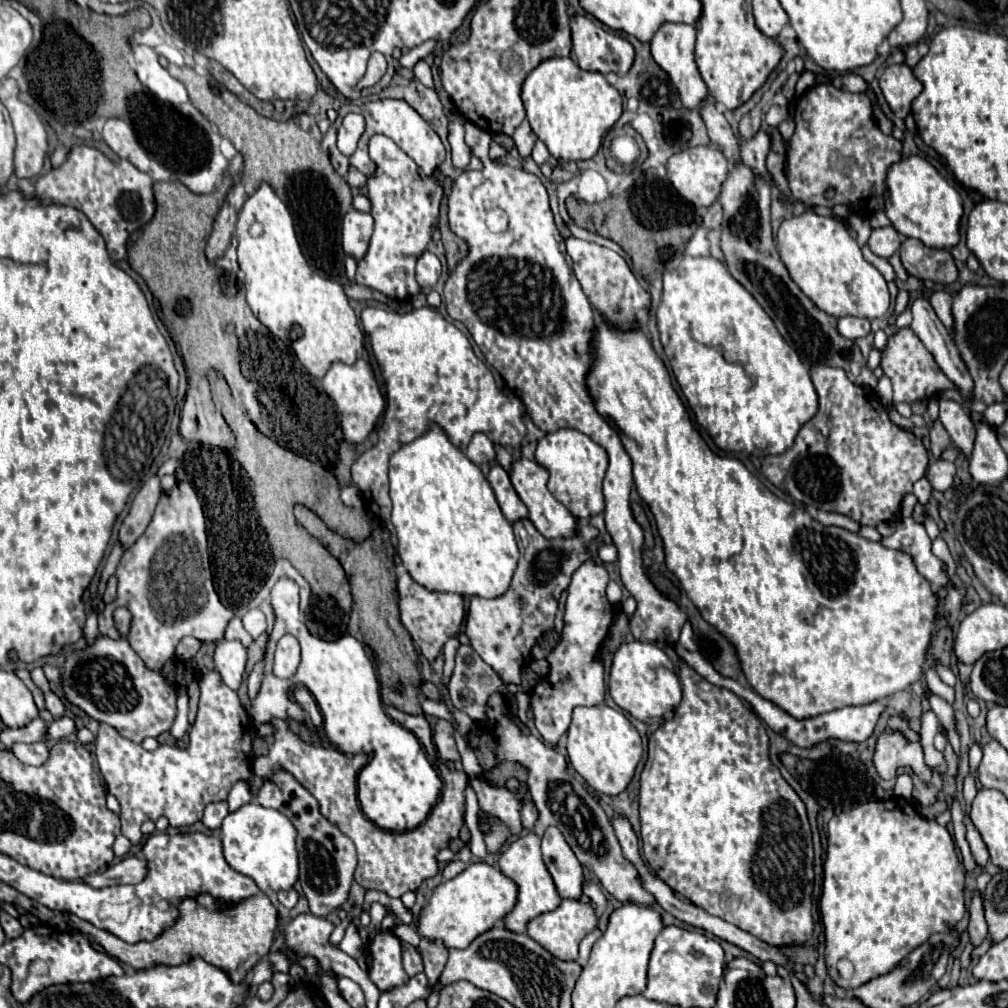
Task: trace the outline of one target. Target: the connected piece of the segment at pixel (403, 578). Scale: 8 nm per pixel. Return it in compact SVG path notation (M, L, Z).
M398 565L398 595L400 595L400 617L404 627L408 629L408 633L414 639L414 645L420 649L420 653L428 659L434 661L440 653L444 643L450 637L458 637L460 633L460 625L464 621L464 597L462 595L454 595L454 593L432 593L428 589L424 589L422 585L418 585L408 571Z

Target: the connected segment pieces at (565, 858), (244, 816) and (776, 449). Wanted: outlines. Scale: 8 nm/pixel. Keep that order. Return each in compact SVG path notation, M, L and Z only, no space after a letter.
M548 827L542 837L542 857L550 871L560 897L578 899L582 895L582 865L572 853L558 827Z
M246 803L240 809L228 813L222 821L222 849L226 863L254 879L260 891L286 891L298 879L298 853L296 853L296 829L286 815L276 809L262 807L258 803Z
M684 255L682 261L678 263L678 267L670 269L664 273L664 293L662 293L662 303L656 311L656 321L658 321L658 329L660 329L660 339L664 345L664 353L672 365L674 377L684 393L684 397L688 399L688 405L692 407L696 421L710 433L710 437L716 441L716 445L724 451L748 451L748 453L770 453L770 455L778 455L784 453L788 447L792 447L796 433L800 431L800 427L804 423L808 423L818 409L818 395L816 389L812 385L810 373L804 367L804 363L800 361L798 353L782 339L782 335L778 333L778 329L774 327L774 321L766 315L766 311L758 305L758 301L728 273L728 269L724 267L724 263L720 263L714 257L688 257Z

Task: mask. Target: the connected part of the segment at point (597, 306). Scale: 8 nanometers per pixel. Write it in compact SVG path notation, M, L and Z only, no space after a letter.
M574 237L566 239L566 251L574 261L576 279L580 281L582 291L588 297L588 301L592 303L592 309L596 311L600 321L604 321L608 327L612 327L616 331L640 329L642 327L640 311L650 313L650 293L644 287L640 287L634 273L626 265L626 261L610 249L604 249L596 243L580 241Z

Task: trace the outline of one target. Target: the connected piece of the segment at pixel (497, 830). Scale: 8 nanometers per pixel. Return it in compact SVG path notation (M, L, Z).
M492 821L490 831L482 833L488 853L500 853L500 849L506 845L506 841L512 837L512 831L508 829L508 825L500 825L500 821Z

